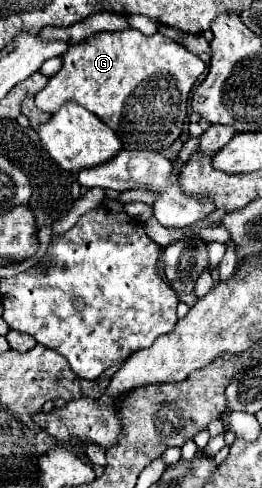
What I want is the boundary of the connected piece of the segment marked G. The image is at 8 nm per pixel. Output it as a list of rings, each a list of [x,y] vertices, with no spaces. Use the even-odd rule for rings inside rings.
[[[131,27],[119,33],[95,33],[81,43],[69,45],[69,51],[61,59],[63,69],[49,79],[45,89],[37,93],[35,105],[53,115],[63,103],[75,101],[105,121],[121,139],[123,149],[167,149],[183,131],[189,93],[199,75],[205,71],[205,63],[177,41],[161,33],[143,35]]]

